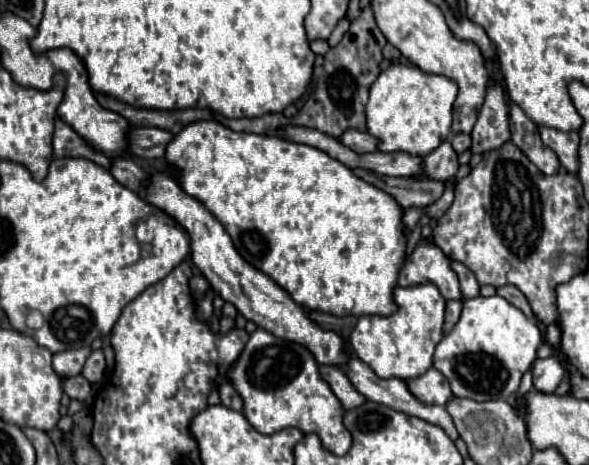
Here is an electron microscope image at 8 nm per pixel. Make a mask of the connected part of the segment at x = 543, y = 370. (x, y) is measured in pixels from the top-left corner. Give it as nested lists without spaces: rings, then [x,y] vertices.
[[[553,355],[547,359],[535,359],[531,371],[533,371],[533,387],[543,393],[553,393],[561,383],[561,379],[565,377],[565,367]]]

